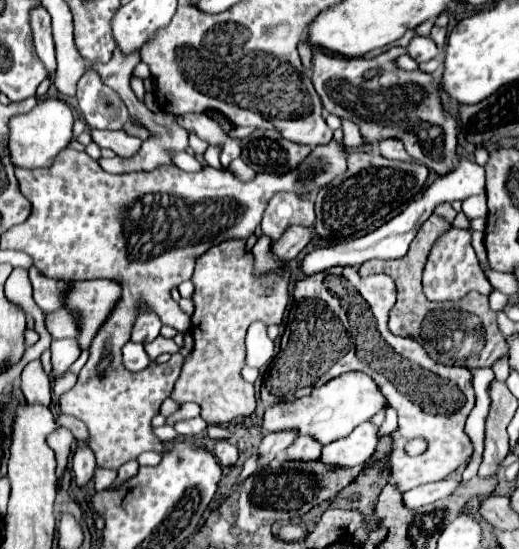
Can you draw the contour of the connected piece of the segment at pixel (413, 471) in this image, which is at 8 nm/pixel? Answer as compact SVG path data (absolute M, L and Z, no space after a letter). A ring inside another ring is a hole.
M333 267L323 273L315 273L305 277L295 285L295 307L289 311L289 321L281 339L281 351L271 359L271 365L265 371L263 385L261 385L261 399L265 405L277 403L277 401L293 401L297 397L303 397L311 393L311 387L319 387L325 381L337 377L345 371L363 371L373 381L377 381L387 407L395 407L397 411L397 429L391 433L393 449L387 457L389 465L389 483L395 485L399 491L413 489L421 483L445 479L451 475L457 467L461 467L473 453L473 443L465 433L465 421L475 405L475 393L471 385L471 371L465 367L447 367L441 363L435 363L429 355L423 353L421 345L413 339L403 339L393 335L387 329L387 313L391 305L395 303L395 283L387 275L371 275L371 277L359 277L355 267ZM321 313L333 313L335 317L341 317L341 325L333 325L333 335L313 335L313 333L325 333L325 329L317 329L317 317ZM357 313L365 313L365 323L355 325L353 317ZM413 437L425 437L429 441L429 449L419 457L407 457L403 451L405 443Z

